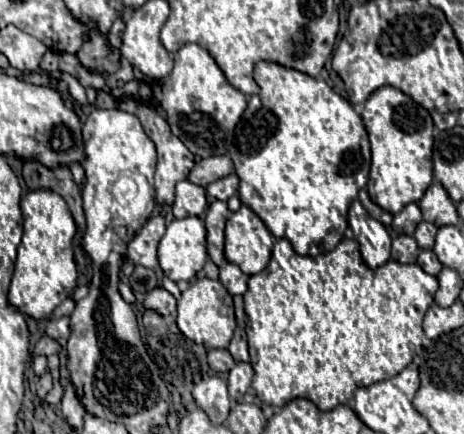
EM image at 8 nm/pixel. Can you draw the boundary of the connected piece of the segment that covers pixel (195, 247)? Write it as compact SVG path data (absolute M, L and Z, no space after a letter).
M191 216L169 222L157 244L157 258L163 274L173 282L195 278L207 262L203 220Z

